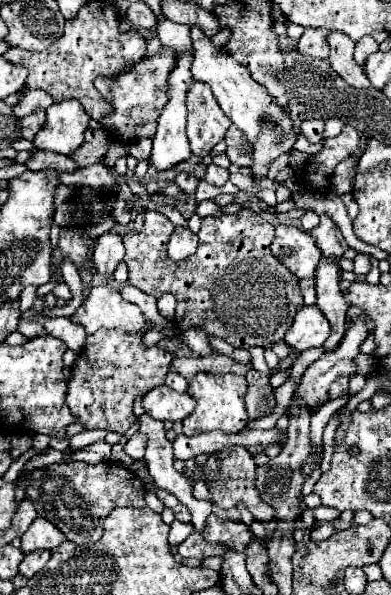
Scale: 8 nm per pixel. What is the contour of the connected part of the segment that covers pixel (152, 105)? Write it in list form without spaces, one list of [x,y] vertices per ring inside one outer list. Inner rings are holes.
[[[161,49],[155,57],[145,57],[141,63],[137,63],[133,69],[127,69],[125,73],[103,79],[99,77],[95,85],[99,87],[99,93],[113,105],[113,113],[109,113],[103,123],[107,131],[113,127],[113,141],[125,141],[131,143],[135,137],[153,137],[157,117],[167,103],[167,73],[173,69],[173,53],[171,49]]]

